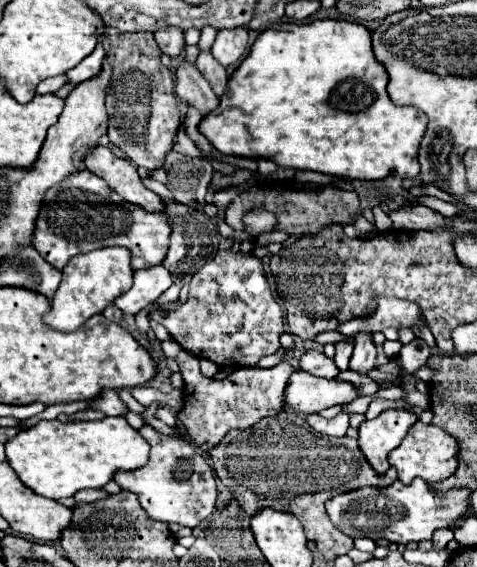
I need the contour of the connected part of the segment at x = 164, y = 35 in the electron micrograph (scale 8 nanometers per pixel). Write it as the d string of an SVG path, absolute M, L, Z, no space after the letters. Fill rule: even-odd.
M167 26L167 28L161 28L159 32L153 32L153 38L157 42L157 46L161 48L161 52L165 52L167 56L175 58L181 54L185 42L183 42L183 30L181 28L173 28L173 26Z

